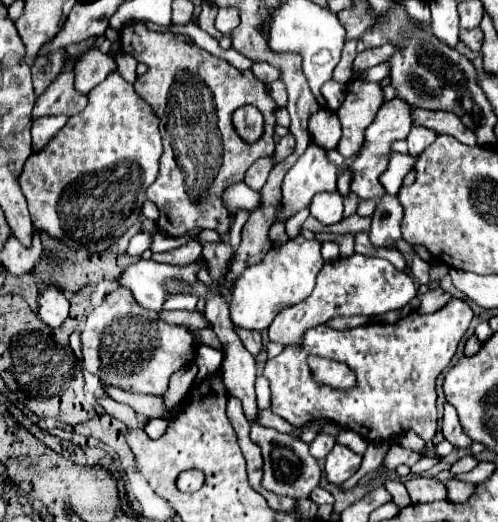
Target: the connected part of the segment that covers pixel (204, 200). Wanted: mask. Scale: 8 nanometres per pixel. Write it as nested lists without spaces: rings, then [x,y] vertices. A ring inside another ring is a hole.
[[[133,21],[127,23],[121,29],[121,43],[125,45],[123,49],[129,51],[131,55],[139,61],[145,63],[149,69],[145,75],[139,75],[137,81],[133,83],[135,91],[155,109],[155,113],[161,119],[161,137],[163,137],[163,157],[161,157],[161,171],[157,181],[147,189],[147,199],[153,201],[159,211],[161,211],[161,219],[159,219],[159,231],[167,233],[171,237],[179,237],[185,235],[193,229],[213,229],[219,235],[223,235],[229,227],[229,215],[223,207],[223,193],[229,185],[243,181],[245,171],[259,159],[259,157],[269,157],[273,155],[275,149],[275,127],[277,127],[277,105],[275,101],[269,97],[267,93],[267,85],[261,83],[259,79],[253,77],[251,71],[239,71],[233,65],[229,65],[227,61],[199,49],[197,45],[189,45],[185,43],[177,33],[171,31],[149,31],[145,27],[143,21]],[[241,105],[255,105],[263,117],[265,117],[265,133],[263,137],[253,143],[247,145],[243,143],[233,125],[231,125],[231,115],[237,107]]]

